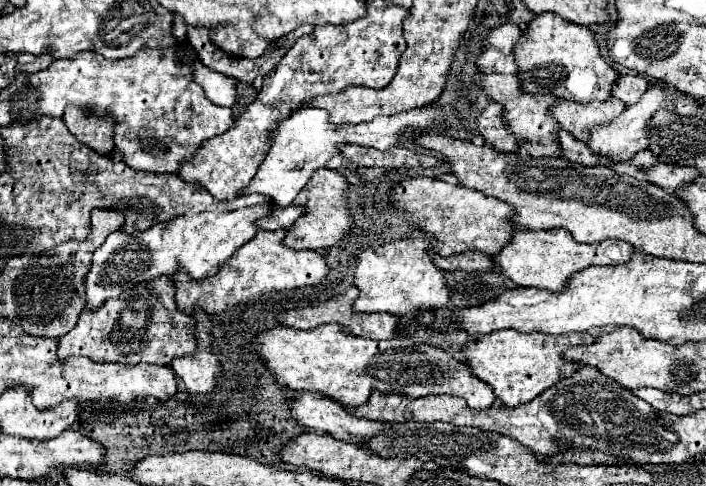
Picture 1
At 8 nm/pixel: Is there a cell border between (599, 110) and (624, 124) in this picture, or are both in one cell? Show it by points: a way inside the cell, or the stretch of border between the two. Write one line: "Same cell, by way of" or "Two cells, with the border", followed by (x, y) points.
Two cells, with the border (586, 142), (594, 126), (604, 125), (606, 122), (617, 118), (625, 111), (626, 106)

